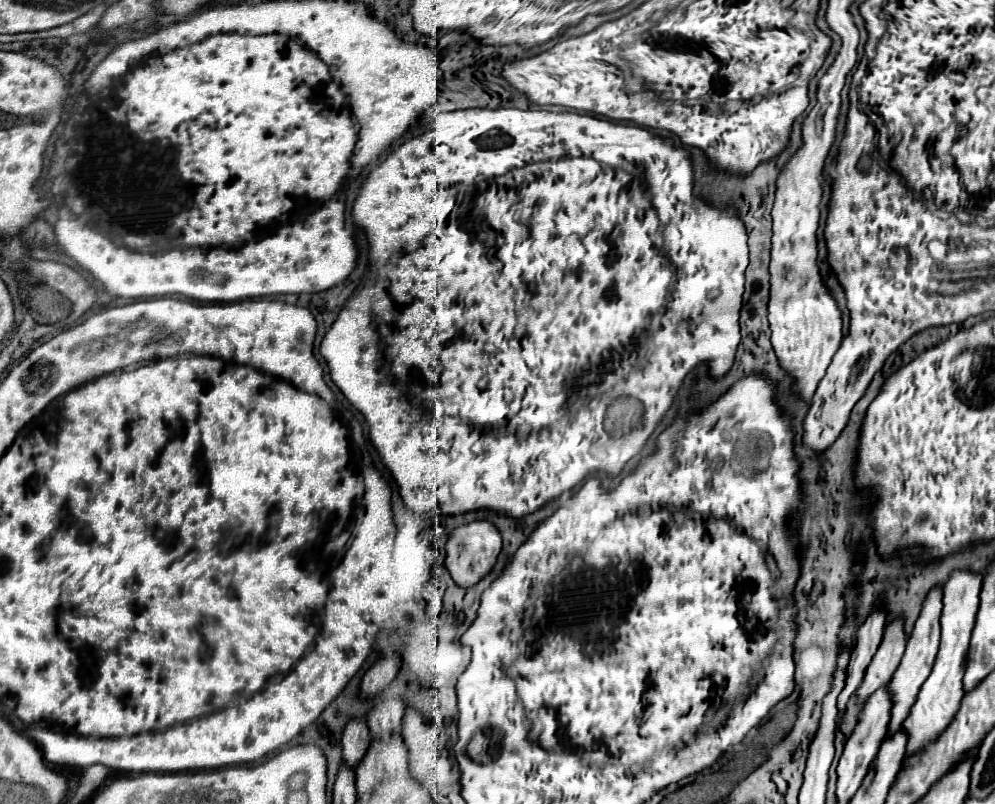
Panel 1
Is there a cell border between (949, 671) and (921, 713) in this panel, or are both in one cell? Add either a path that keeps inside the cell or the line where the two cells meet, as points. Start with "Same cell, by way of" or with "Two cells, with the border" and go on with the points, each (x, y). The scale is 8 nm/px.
Same cell, by way of (939, 699), (928, 717), (920, 715)

